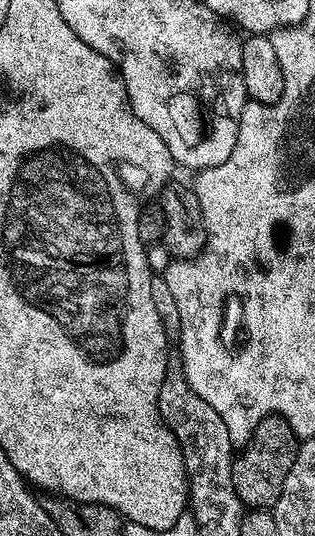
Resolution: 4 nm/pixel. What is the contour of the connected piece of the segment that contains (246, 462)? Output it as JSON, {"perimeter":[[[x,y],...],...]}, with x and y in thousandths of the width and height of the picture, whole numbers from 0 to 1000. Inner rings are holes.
{"perimeter":[[[870,774],[819,789],[803,815],[762,832],[740,854],[740,905],[768,944],[854,950],[879,937],[898,916],[898,894],[911,894],[911,879],[924,879],[924,864],[937,864],[946,828],[949,817],[911,782]]]}

